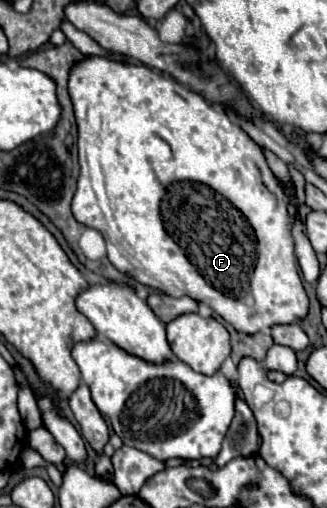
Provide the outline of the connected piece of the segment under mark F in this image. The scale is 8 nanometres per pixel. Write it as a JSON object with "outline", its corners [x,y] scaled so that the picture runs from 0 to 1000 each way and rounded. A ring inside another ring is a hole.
{"outline":[[[260,110],[217,130],[211,142],[211,189],[235,236],[235,287],[242,287],[242,323],[248,346],[235,358],[235,378],[223,390],[223,425],[315,461],[327,476],[327,504],[352,528],[382,539],[401,539],[431,559],[498,571],[517,583],[578,583],[639,598],[688,634],[713,638],[725,654],[780,657],[823,650],[835,638],[890,638],[939,622],[939,579],[927,571],[920,547],[902,528],[902,488],[896,465],[884,465],[878,441],[878,402],[872,382],[850,354],[826,335],[798,287],[761,272],[761,264],[700,232],[688,217],[651,213],[633,197],[523,150],[492,150],[480,138],[443,126],[401,126],[382,118],[333,118],[321,110]]]}

